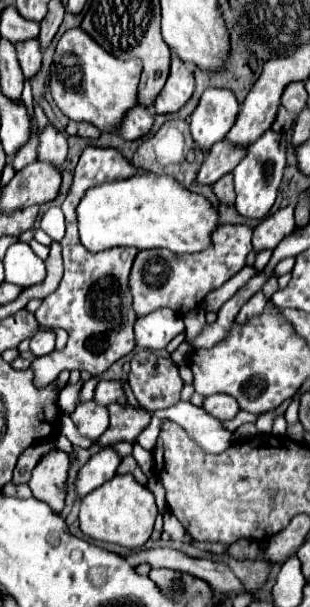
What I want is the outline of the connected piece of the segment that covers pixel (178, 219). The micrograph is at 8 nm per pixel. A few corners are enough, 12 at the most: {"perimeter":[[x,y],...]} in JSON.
{"perimeter":[[152,172],[90,188],[80,240],[114,246],[212,246],[208,198]]}

